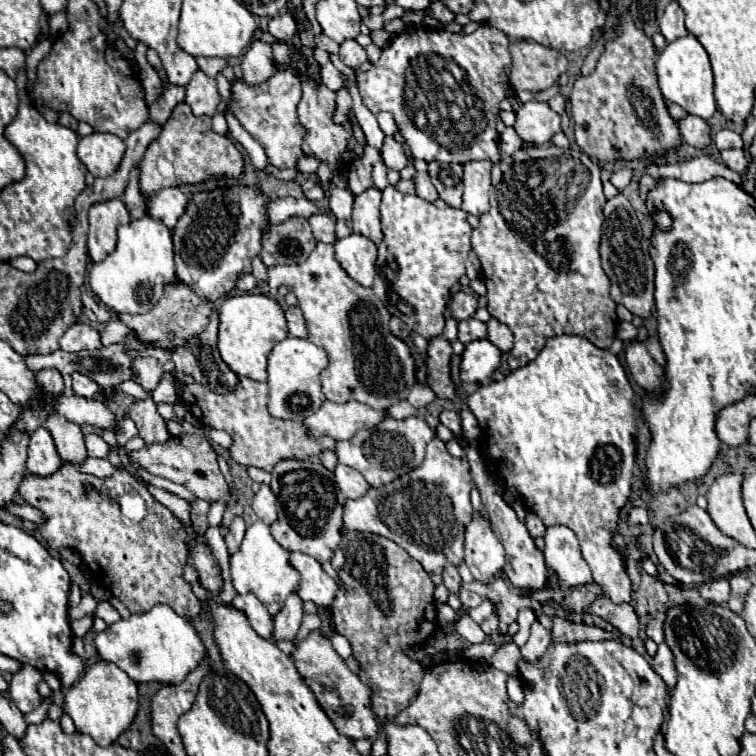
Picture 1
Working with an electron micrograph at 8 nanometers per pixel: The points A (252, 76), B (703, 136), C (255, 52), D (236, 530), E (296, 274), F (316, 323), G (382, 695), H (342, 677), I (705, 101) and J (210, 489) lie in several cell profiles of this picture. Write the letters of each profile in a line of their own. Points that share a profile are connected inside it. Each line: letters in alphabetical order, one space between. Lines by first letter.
A C
B
D
E F
G
H
I
J

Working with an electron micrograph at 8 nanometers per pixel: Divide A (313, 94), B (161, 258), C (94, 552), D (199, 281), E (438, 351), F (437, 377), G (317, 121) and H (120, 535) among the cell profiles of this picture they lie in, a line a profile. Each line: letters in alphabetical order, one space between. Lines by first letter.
A G
B
C H
D
E F

